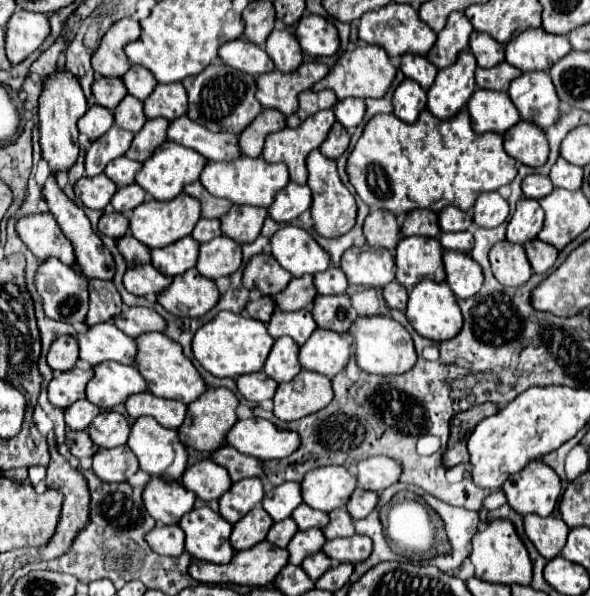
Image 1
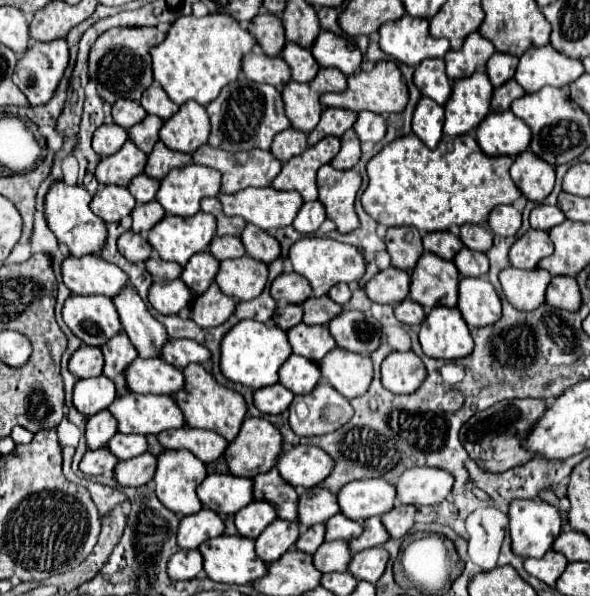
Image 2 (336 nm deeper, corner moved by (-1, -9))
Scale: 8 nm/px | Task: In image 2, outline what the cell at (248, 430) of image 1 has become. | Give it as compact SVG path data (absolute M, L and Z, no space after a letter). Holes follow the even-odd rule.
M311 445L291 447L279 457L277 463L281 477L293 487L303 487L303 489L317 487L321 481L329 477L333 467L335 461L331 459L331 455Z

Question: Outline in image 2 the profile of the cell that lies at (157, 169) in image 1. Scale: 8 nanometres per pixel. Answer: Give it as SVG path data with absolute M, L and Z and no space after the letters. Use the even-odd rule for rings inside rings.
M191 163L183 169L171 171L161 179L157 201L169 215L191 217L199 211L203 197L215 197L221 187L221 173L211 167Z

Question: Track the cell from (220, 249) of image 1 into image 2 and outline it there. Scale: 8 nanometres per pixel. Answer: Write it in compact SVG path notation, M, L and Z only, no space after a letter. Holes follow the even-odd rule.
M245 255L239 259L221 261L215 281L219 289L229 297L235 297L239 301L251 301L259 297L265 289L267 275L269 271L265 263Z

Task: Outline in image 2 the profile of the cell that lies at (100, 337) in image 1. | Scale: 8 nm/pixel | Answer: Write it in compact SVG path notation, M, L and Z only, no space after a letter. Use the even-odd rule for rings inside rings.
M135 359L127 369L127 385L133 393L173 395L185 387L183 371L163 359Z

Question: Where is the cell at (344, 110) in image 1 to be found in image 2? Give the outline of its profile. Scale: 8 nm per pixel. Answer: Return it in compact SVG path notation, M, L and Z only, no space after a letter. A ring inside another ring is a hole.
M361 111L353 129L357 131L361 141L373 141L373 143L379 143L387 133L385 119L371 111Z

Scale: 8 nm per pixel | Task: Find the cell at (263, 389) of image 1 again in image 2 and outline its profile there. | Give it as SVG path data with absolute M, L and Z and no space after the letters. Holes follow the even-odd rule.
M275 383L271 387L265 387L265 389L259 389L255 391L255 407L261 411L261 413L267 413L267 415L279 415L283 411L287 411L287 407L291 405L293 401L293 393L289 389L285 389L281 383Z

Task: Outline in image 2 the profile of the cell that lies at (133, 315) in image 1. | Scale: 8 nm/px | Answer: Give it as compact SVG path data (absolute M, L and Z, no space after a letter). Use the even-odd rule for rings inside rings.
M171 339L163 349L163 359L177 369L185 369L191 363L207 363L211 359L211 353L197 341Z

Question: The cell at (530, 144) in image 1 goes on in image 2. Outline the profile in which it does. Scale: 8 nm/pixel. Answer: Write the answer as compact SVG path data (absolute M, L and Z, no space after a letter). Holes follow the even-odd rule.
M523 151L511 165L511 179L527 201L543 203L543 199L553 191L555 169L549 163L543 163L535 153Z

